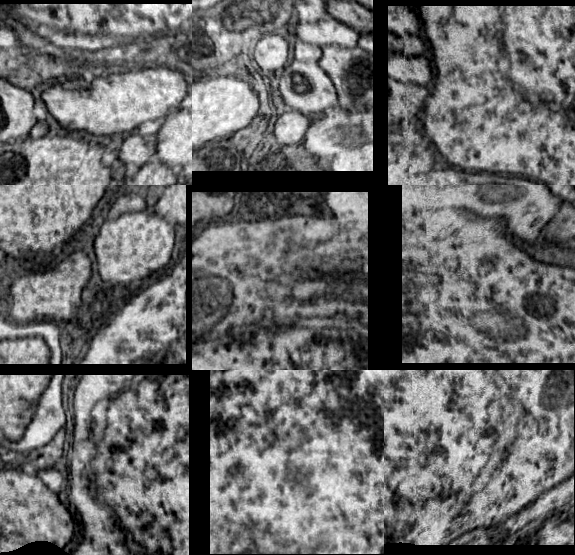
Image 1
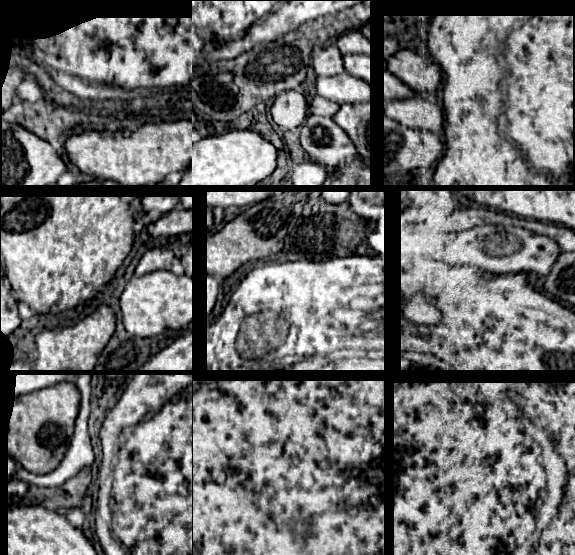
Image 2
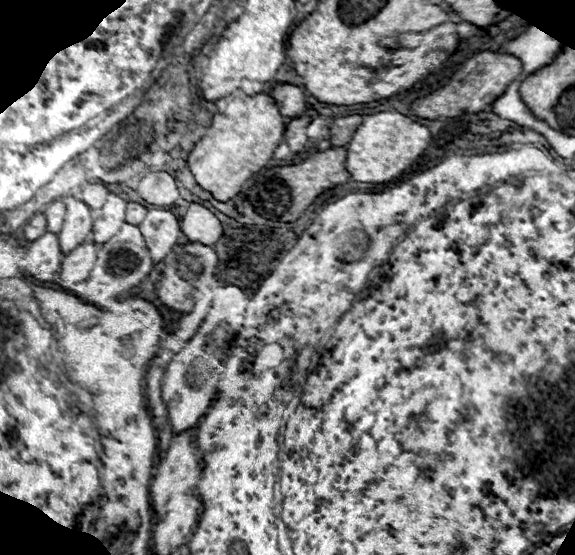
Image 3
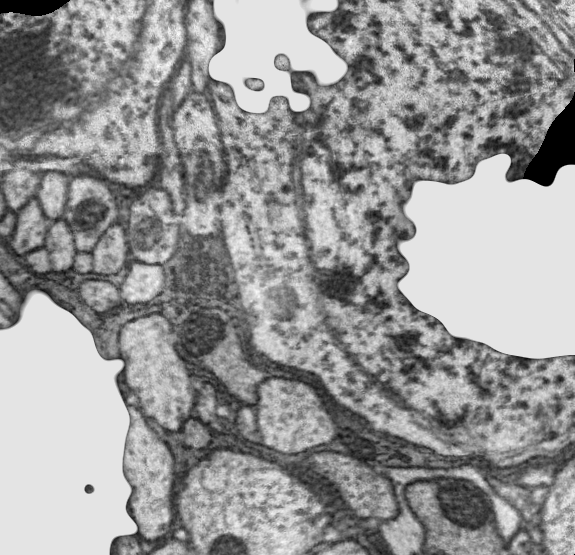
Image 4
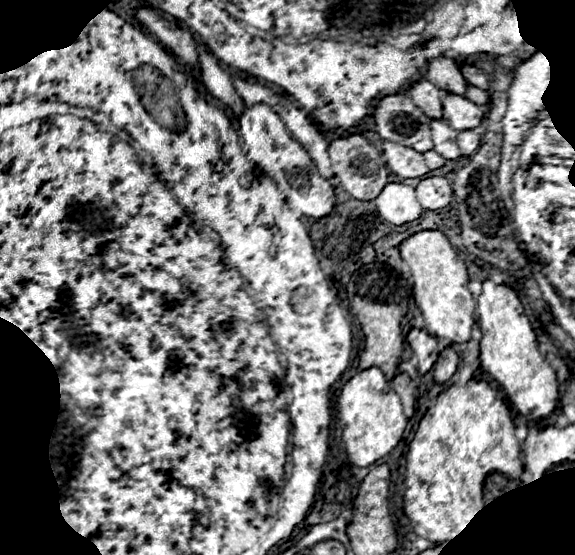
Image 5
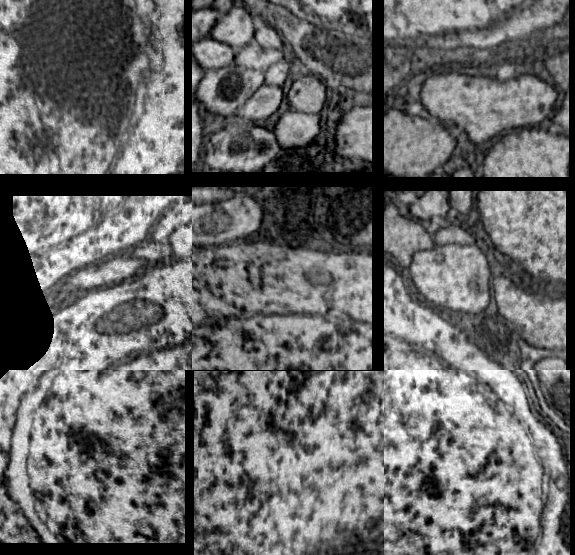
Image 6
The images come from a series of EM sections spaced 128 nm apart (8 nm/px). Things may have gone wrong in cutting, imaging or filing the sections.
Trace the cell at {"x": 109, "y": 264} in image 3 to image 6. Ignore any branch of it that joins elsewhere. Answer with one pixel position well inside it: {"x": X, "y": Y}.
{"x": 225, "y": 90}

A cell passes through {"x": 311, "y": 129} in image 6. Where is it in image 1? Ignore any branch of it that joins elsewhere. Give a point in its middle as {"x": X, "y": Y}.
{"x": 290, "y": 127}

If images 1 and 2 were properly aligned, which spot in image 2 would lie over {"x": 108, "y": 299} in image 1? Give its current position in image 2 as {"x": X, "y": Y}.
{"x": 136, "y": 356}

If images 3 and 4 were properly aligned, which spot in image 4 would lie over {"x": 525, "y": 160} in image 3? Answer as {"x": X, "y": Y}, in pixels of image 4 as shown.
{"x": 440, "y": 443}

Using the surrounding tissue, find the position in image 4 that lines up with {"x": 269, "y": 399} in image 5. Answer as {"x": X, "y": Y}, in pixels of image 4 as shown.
{"x": 367, "y": 351}

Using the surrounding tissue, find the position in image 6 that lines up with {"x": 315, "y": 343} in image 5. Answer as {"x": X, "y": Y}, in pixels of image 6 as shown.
{"x": 366, "y": 291}

